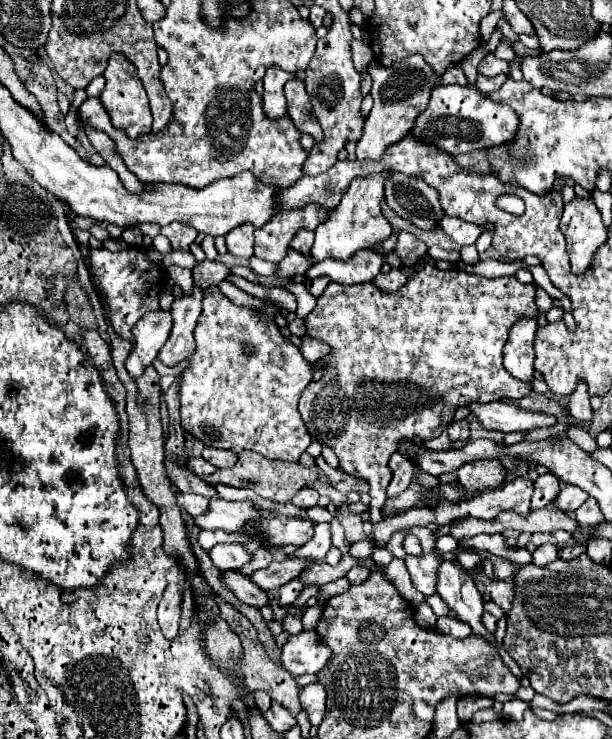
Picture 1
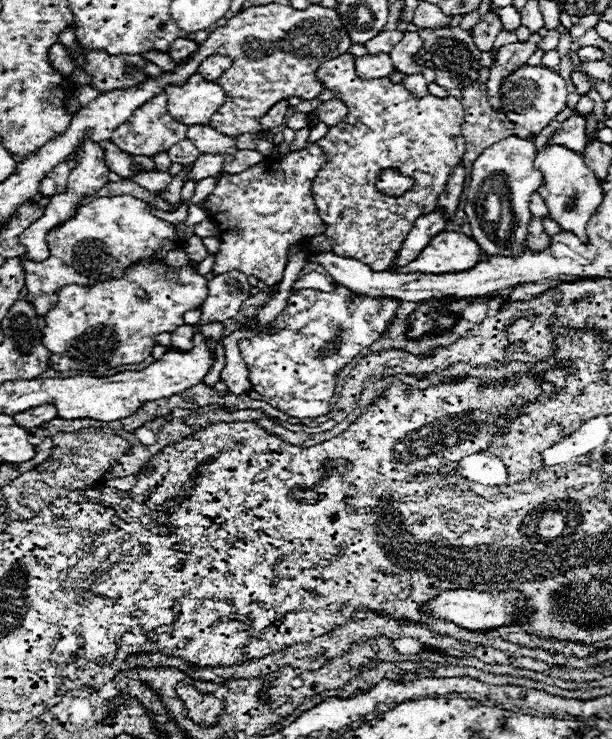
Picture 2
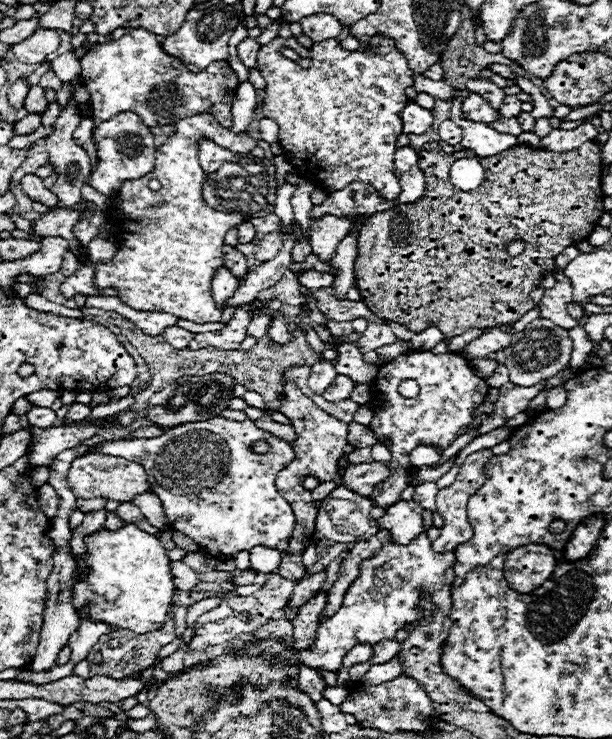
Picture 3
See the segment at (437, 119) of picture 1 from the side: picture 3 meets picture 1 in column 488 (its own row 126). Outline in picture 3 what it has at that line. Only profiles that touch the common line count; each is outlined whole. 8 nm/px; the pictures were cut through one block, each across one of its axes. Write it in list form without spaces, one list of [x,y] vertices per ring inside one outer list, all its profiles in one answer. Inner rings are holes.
[[[120,112],[108,122],[102,122],[94,130],[92,138],[98,144],[98,166],[94,168],[88,184],[104,196],[110,198],[116,196],[120,192],[122,182],[138,180],[154,168],[154,154],[156,154],[154,136],[150,134],[150,128],[144,126],[140,116],[132,112]]]

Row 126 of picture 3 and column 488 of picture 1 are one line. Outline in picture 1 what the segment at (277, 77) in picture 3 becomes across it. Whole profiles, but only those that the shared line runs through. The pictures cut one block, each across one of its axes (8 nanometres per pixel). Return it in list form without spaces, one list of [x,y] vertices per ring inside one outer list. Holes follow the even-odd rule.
[[[426,260],[423,265],[396,292],[384,292],[372,280],[370,282],[362,282],[362,284],[352,284],[352,286],[330,282],[326,286],[326,290],[322,292],[322,296],[318,298],[314,310],[306,316],[306,330],[308,330],[308,334],[316,336],[318,340],[326,340],[326,344],[332,344],[332,356],[324,358],[328,364],[322,368],[324,370],[322,380],[310,384],[304,390],[304,394],[300,398],[300,404],[298,404],[298,410],[300,410],[300,416],[302,416],[310,436],[316,442],[320,442],[322,446],[330,446],[336,452],[336,456],[340,458],[340,470],[344,470],[346,474],[350,474],[354,478],[366,480],[370,484],[370,496],[372,496],[372,502],[370,502],[370,522],[372,524],[382,520],[382,508],[386,504],[386,488],[388,488],[388,484],[392,480],[392,470],[388,468],[390,454],[394,454],[398,450],[398,444],[402,440],[408,440],[408,438],[414,438],[414,436],[418,436],[422,440],[430,440],[430,438],[436,438],[436,436],[442,434],[442,430],[444,430],[444,392],[450,392],[450,398],[452,398],[454,404],[466,406],[466,404],[472,404],[472,402],[484,404],[484,402],[494,402],[494,400],[520,399],[529,395],[532,391],[530,385],[516,380],[514,376],[510,376],[504,370],[502,346],[504,346],[504,342],[508,338],[508,332],[510,332],[512,324],[520,316],[536,316],[538,318],[536,304],[534,304],[534,290],[536,290],[536,286],[534,284],[520,284],[514,276],[502,276],[502,278],[492,278],[490,280],[490,278],[484,278],[484,276],[468,274],[464,270],[438,270],[434,260]]]

